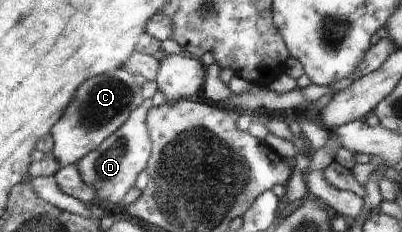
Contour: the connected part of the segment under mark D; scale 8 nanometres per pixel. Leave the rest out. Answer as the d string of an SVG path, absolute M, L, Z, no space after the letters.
M145 99L140 108L112 137L107 138L102 145L97 146L97 149L76 163L83 181L95 188L96 202L109 200L120 204L123 196L133 188L137 174L148 166L149 154L152 154L152 142L149 142L147 117L151 106L154 106L152 100Z

